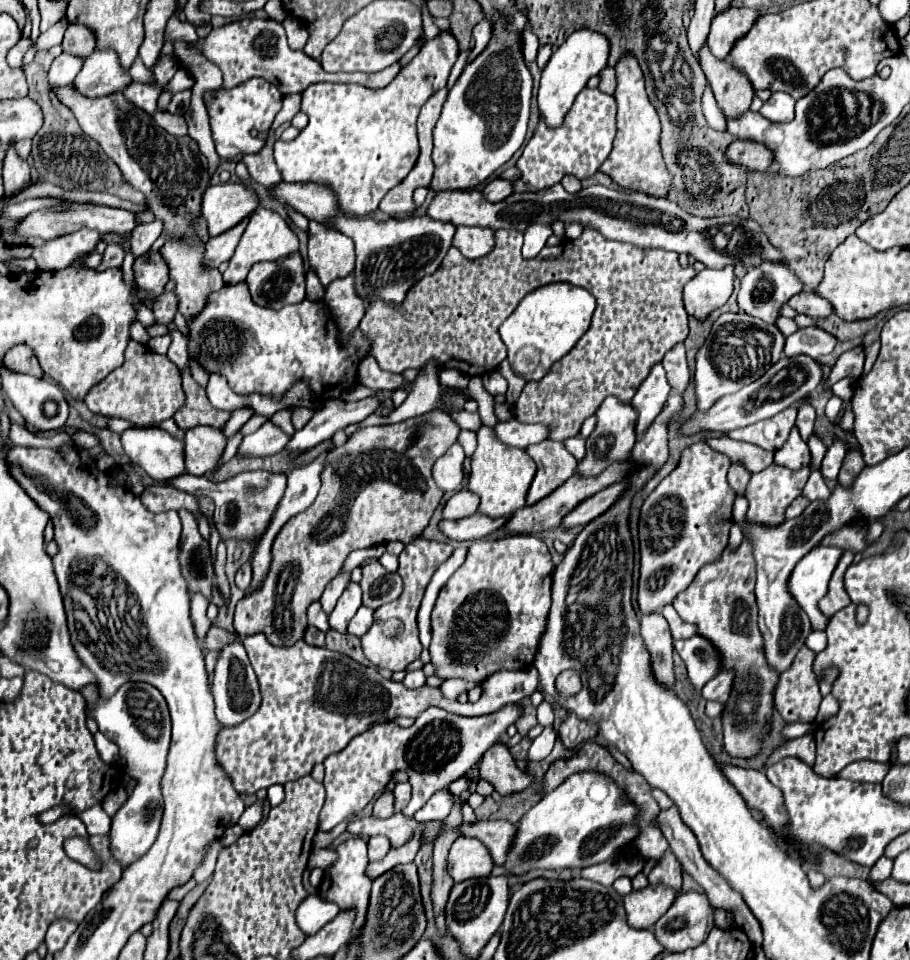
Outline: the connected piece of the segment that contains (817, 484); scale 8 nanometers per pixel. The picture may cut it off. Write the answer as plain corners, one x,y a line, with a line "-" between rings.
812,464
809,465
809,468
812,472
810,472
810,478
808,478
806,486
804,486
802,496
808,498
808,500
826,500
830,496
830,488
826,486
822,474
814,469

